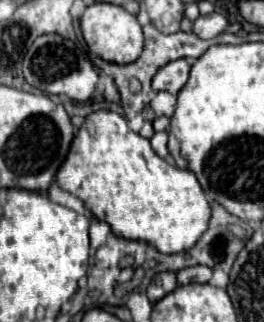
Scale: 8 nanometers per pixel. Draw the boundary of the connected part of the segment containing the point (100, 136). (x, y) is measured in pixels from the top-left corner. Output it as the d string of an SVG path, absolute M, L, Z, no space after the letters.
M110 110L86 116L70 144L66 160L56 172L56 184L80 198L116 236L144 240L162 254L192 248L208 228L210 204L196 176L156 156L150 140L132 132L126 118Z

